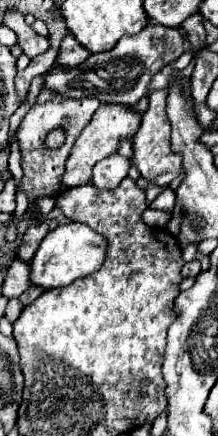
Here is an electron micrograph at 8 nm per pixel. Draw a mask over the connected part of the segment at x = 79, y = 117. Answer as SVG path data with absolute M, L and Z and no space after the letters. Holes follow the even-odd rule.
M47 88L41 90L41 94L35 100L35 106L25 114L19 130L17 130L17 142L19 142L19 152L21 152L21 166L23 166L23 180L19 184L19 190L29 198L29 216L31 218L41 218L41 214L37 210L31 210L37 198L45 198L45 196L57 196L65 192L61 178L63 178L63 170L65 170L65 162L67 156L71 154L71 148L75 144L75 140L79 138L81 130L89 124L93 112L99 108L99 100L95 98L65 98L59 96ZM63 126L67 132L67 140L63 144L63 148L59 150L49 150L45 148L45 136L47 132L51 132L53 128Z

